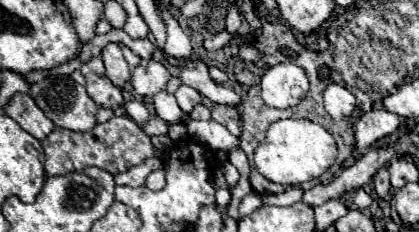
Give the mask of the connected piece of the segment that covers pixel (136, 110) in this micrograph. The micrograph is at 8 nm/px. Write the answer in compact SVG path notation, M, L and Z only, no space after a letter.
M132 100L132 102L126 102L124 104L124 108L126 108L126 114L136 122L136 124L144 124L144 122L148 122L148 110L146 110L146 106L142 104L142 102L136 102L136 100Z

